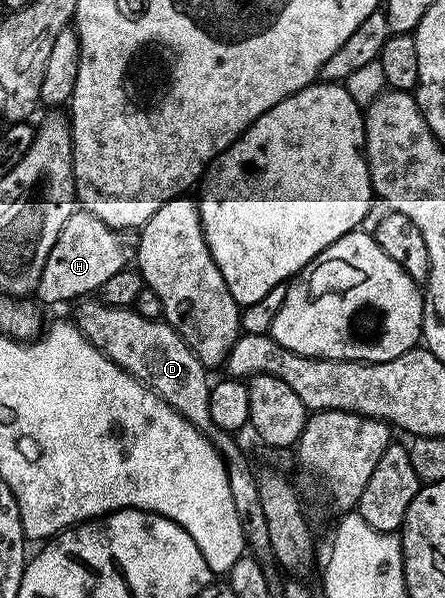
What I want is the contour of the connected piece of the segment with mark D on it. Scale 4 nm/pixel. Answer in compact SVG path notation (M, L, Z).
M84 300L74 315L76 326L118 368L133 374L138 381L149 386L170 408L174 408L190 425L198 427L214 444L224 459L226 476L230 480L230 492L234 500L234 512L238 512L238 524L244 533L247 549L253 555L264 556L270 551L270 535L266 529L266 515L262 513L262 496L258 496L257 475L229 431L218 428L210 418L209 371L194 356L194 352L182 340L176 329L163 320L142 316L135 308L114 308L99 300Z

